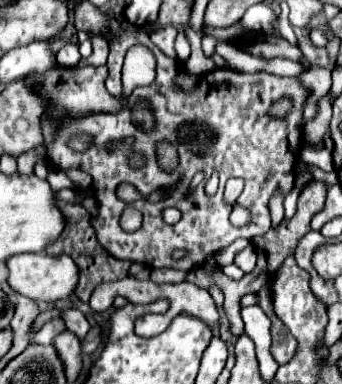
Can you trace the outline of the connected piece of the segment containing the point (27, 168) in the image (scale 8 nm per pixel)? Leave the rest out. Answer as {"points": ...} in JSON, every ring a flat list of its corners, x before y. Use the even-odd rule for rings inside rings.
{"points":[[39,146,39,150,29,150,29,154,17,156,17,170,21,174,33,174,33,164,37,158,45,158,45,146]]}

